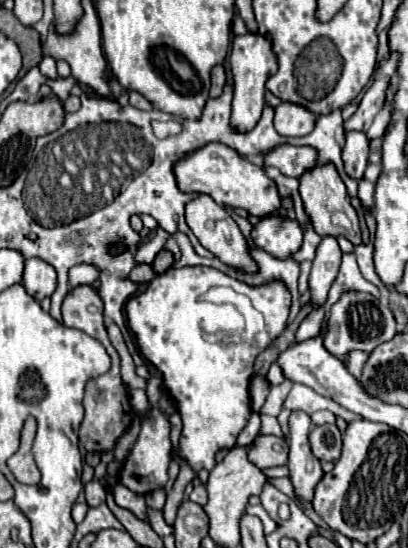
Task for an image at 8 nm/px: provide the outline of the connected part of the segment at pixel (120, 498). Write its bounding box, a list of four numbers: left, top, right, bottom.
[114,483,146,521]

